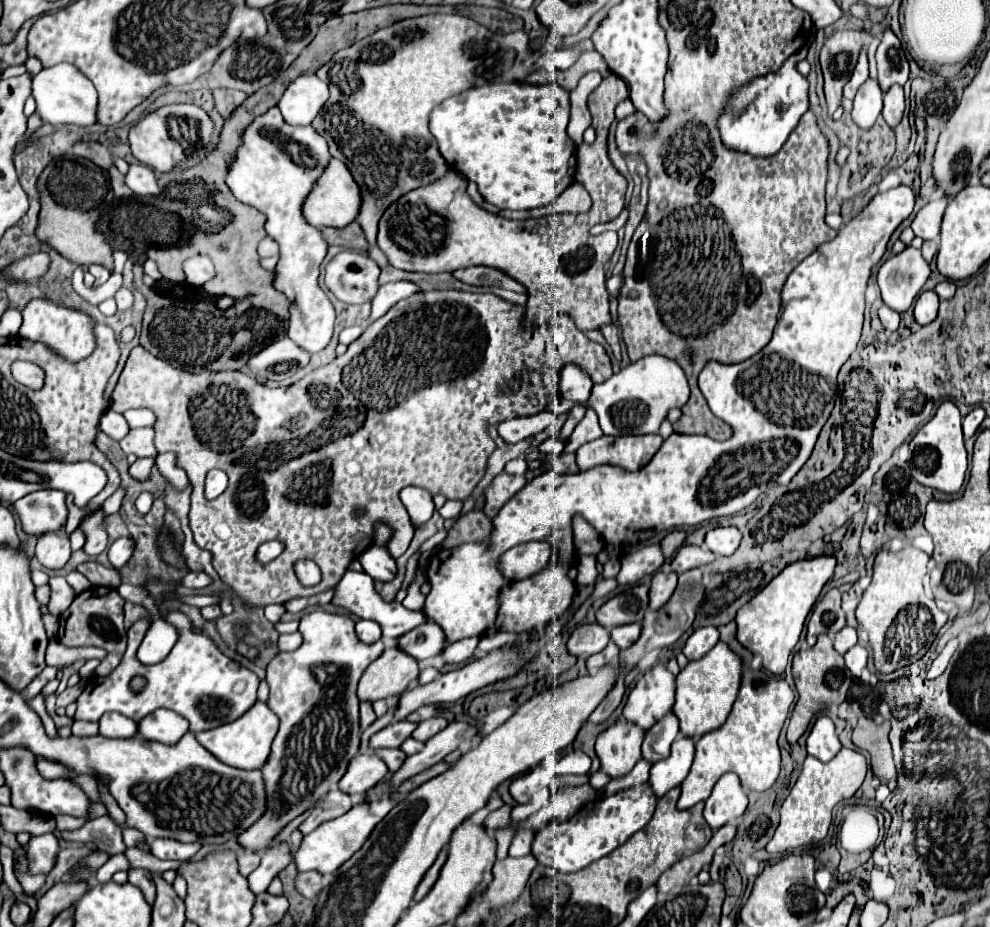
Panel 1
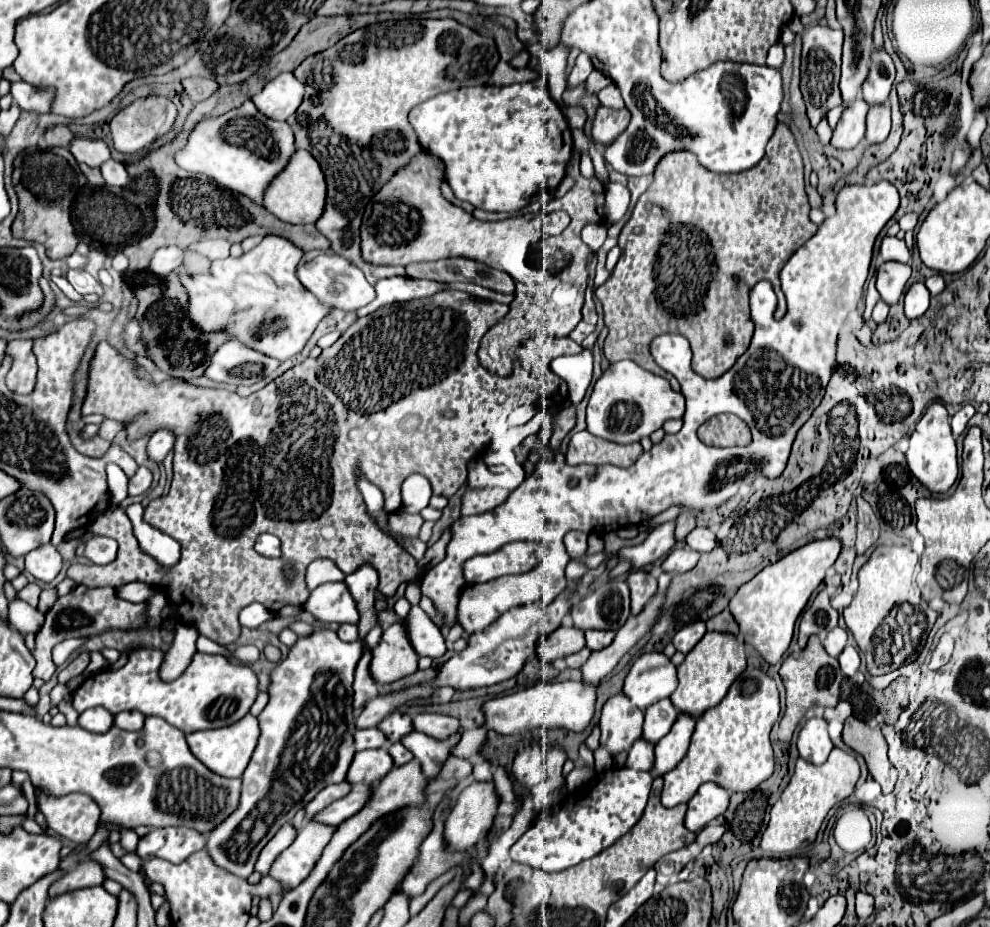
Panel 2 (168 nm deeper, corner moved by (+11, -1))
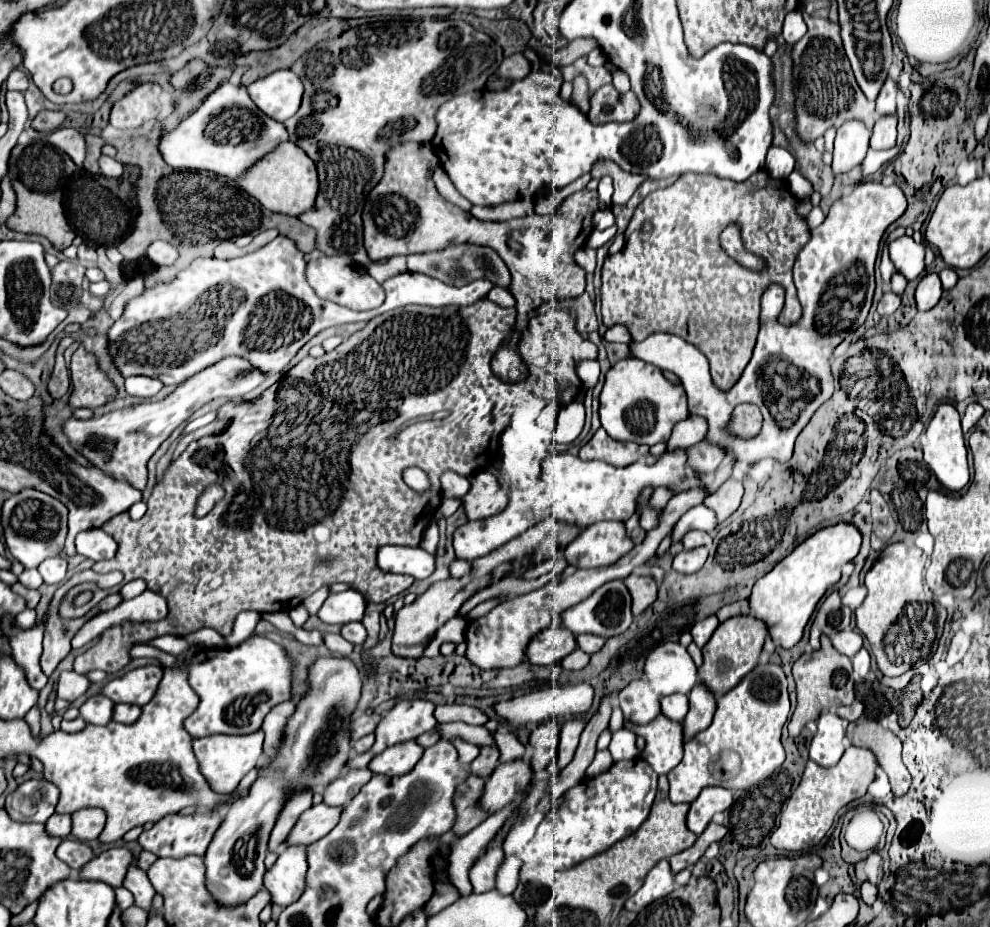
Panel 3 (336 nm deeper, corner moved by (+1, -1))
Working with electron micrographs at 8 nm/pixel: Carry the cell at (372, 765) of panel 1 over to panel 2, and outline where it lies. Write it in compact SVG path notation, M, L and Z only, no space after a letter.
M385 749L357 751L347 771L347 783L351 785L373 785L381 781L393 767L393 759Z

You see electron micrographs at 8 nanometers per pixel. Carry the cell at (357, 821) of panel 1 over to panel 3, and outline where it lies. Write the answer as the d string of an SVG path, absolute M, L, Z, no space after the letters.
M289 847L285 849L277 863L265 873L265 889L271 895L271 903L281 907L297 901L305 889L307 875L307 857L305 847Z

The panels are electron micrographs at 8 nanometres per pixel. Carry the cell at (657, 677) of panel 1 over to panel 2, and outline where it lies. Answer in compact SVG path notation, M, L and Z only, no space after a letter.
M645 653L641 655L623 685L627 699L641 711L653 703L671 697L677 687L677 671L669 657L663 653Z

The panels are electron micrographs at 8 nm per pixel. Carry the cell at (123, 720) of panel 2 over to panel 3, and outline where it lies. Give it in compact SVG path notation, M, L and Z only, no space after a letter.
M119 703L113 707L113 721L119 721L119 723L135 723L141 715L141 707L137 705L127 705L127 703Z

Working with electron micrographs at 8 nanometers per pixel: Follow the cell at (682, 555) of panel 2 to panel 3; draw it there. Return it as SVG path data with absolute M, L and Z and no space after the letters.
M695 547L691 551L681 551L673 559L673 569L679 573L695 573L703 567L707 559L707 547Z

